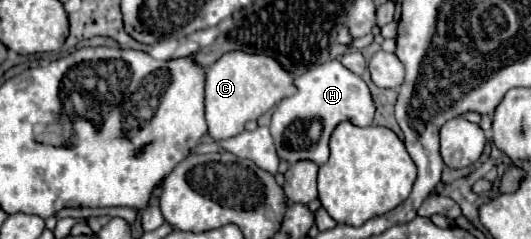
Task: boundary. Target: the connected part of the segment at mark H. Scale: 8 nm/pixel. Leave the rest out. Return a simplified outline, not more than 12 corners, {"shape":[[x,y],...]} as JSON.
{"shape":[[339,59],[297,77],[269,125],[279,161],[329,159],[337,123],[375,103]]}

